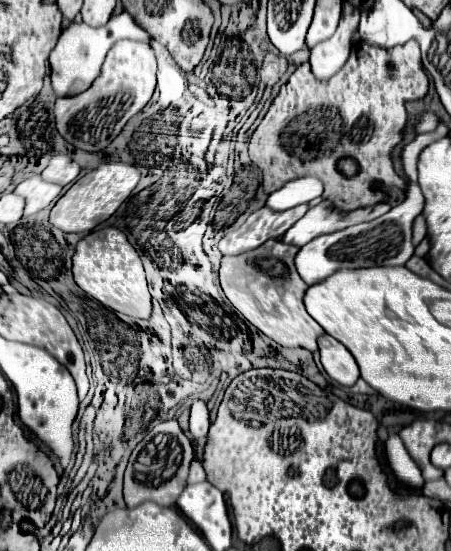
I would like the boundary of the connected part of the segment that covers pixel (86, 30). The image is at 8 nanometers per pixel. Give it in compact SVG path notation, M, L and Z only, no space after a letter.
M120 16L110 18L110 22L106 26L102 26L102 28L92 28L92 26L84 24L84 22L82 24L74 24L72 22L62 32L56 48L50 52L50 68L52 68L50 78L52 78L52 88L54 88L56 96L58 98L62 98L62 96L76 96L76 94L88 90L90 84L100 74L100 68L102 68L106 52L120 38L134 38L134 40L140 40L140 42L142 40L150 42L150 36L144 34L144 30L130 18L120 18Z

